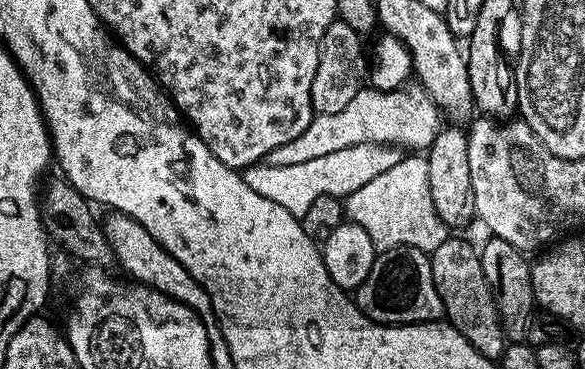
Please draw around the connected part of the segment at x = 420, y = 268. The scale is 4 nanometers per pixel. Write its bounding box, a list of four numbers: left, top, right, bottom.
[356,246,444,325]

